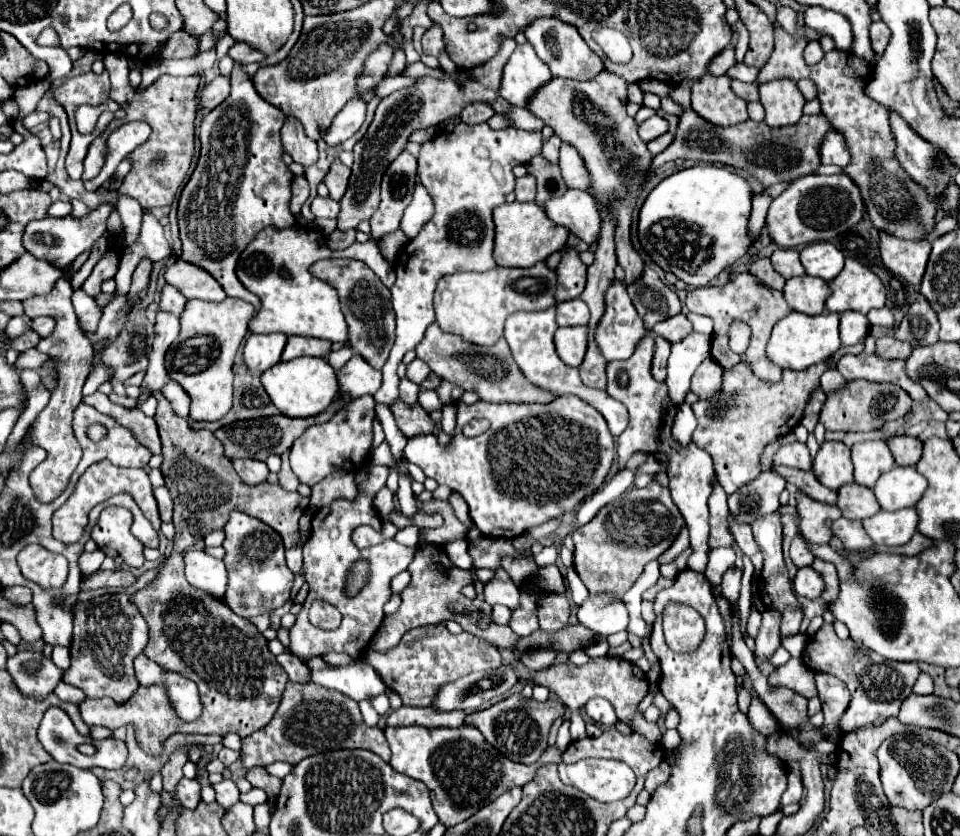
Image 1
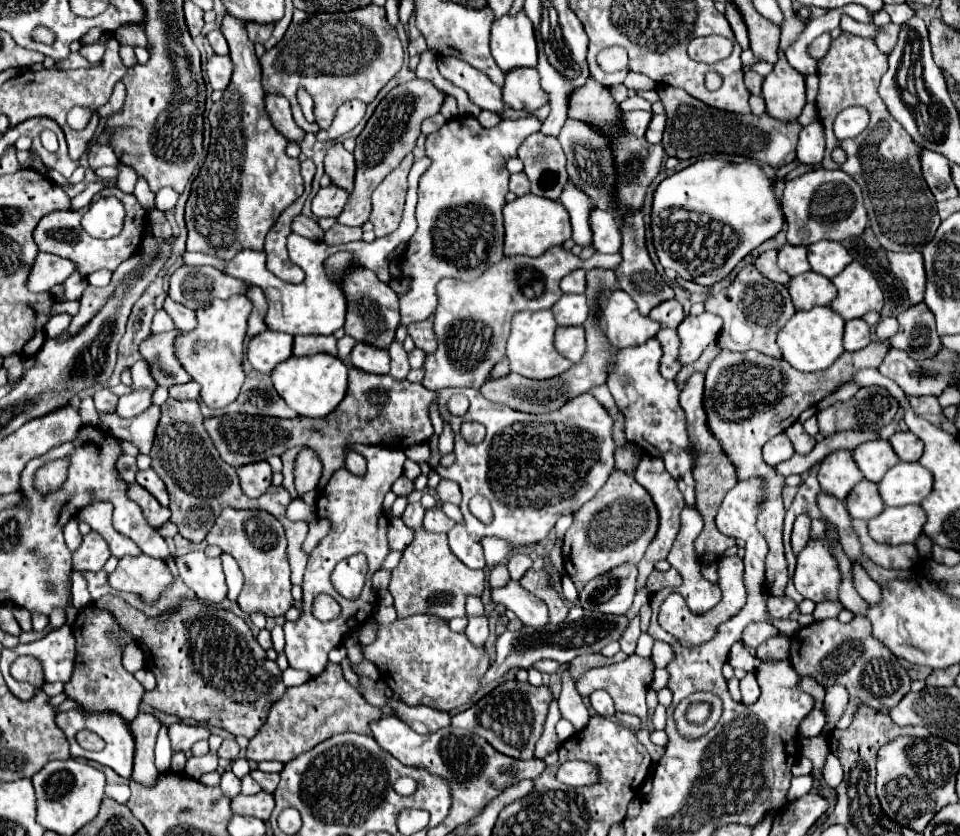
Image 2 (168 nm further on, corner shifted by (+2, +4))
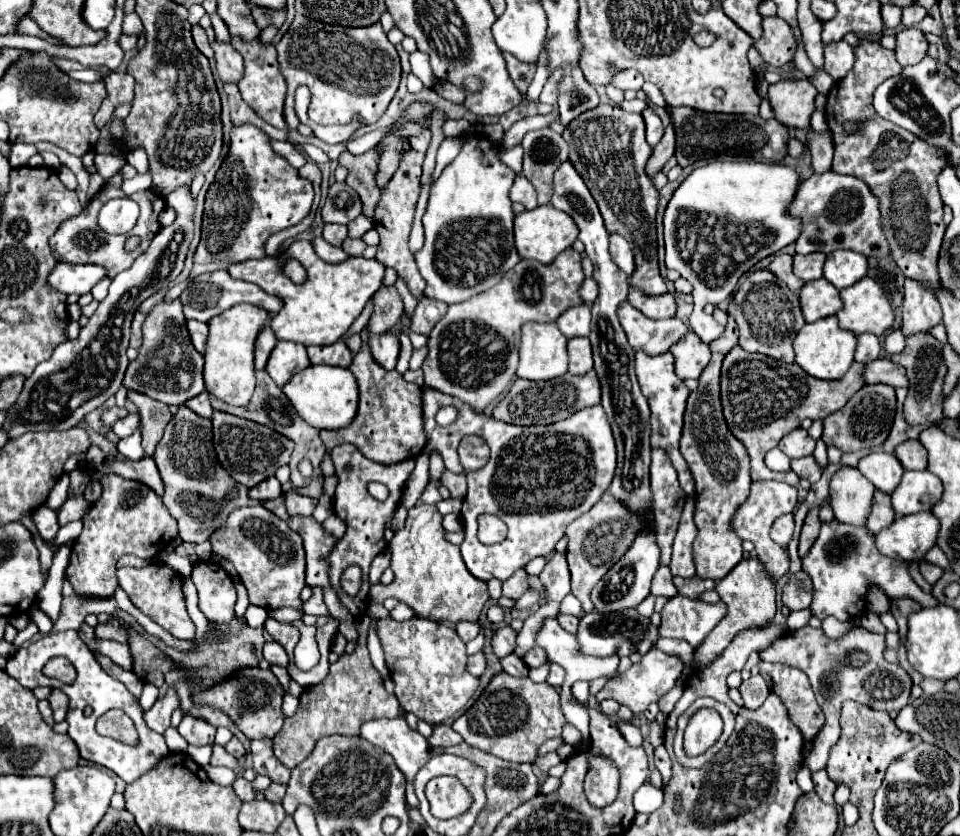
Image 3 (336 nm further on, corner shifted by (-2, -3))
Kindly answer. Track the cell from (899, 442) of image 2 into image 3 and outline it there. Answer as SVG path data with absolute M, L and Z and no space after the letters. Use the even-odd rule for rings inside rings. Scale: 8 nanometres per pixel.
M906 440L898 444L894 454L906 470L926 470L926 464L928 464L926 448L918 440Z

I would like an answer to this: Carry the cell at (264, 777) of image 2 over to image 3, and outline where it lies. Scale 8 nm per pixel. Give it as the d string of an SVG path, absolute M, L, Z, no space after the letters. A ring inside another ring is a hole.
M272 782L272 784L264 790L264 796L266 796L266 800L270 800L270 802L282 802L282 800L284 800L284 794L286 794L286 786L284 786L284 784L276 784L276 782Z

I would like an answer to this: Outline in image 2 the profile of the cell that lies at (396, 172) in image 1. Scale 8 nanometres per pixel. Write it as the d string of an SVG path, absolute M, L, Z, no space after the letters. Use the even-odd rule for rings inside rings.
M406 155L402 163L388 173L388 177L378 185L378 189L372 193L372 215L370 223L374 225L376 237L386 237L392 231L398 229L402 211L404 211L404 199L406 199L406 177L414 163L414 155Z

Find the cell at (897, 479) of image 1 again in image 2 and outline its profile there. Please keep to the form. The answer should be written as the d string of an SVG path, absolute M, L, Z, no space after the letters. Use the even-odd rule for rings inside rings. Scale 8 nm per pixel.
M900 461L884 475L878 487L888 507L902 507L908 501L920 503L932 491L932 473L920 463Z

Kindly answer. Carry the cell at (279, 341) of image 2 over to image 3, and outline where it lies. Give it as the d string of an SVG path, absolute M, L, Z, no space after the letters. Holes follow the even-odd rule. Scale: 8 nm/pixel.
M278 342L268 358L266 372L282 388L296 372L304 370L306 366L310 366L306 346L294 342Z

